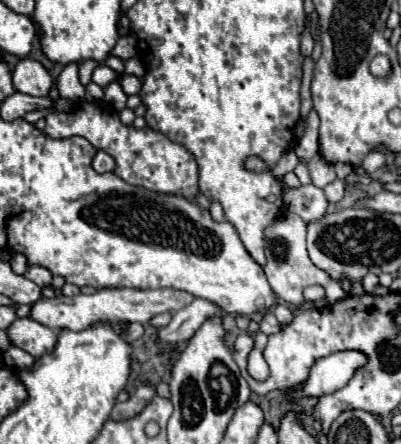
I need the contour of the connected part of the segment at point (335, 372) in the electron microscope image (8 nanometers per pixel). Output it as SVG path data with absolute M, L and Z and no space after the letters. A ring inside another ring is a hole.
M336 351L328 357L322 357L316 361L316 365L310 371L310 377L302 391L290 395L292 401L300 401L300 397L322 397L326 393L334 393L342 389L354 373L368 363L368 357L362 351Z

